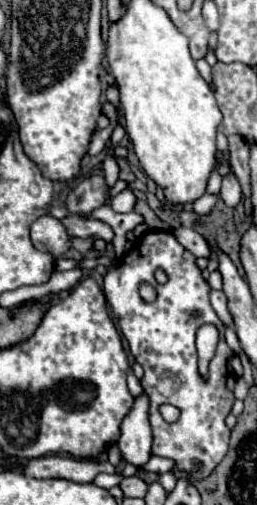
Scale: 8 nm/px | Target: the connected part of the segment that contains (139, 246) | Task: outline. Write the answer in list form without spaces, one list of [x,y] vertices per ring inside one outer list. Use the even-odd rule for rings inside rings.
[[[149,230],[137,238],[119,264],[105,274],[103,294],[125,340],[129,342],[131,354],[145,370],[141,386],[149,398],[149,422],[153,430],[151,452],[155,456],[171,458],[175,462],[175,470],[185,472],[191,480],[205,480],[229,448],[231,430],[227,428],[225,418],[235,400],[235,376],[231,370],[233,350],[225,344],[223,322],[209,302],[209,284],[201,278],[201,270],[195,266],[195,256],[185,250],[171,232]],[[157,268],[163,268],[169,276],[169,282],[163,286],[155,282],[153,272]],[[141,284],[151,284],[157,290],[155,302],[145,302],[139,296]],[[193,310],[199,312],[199,318],[191,318]],[[203,324],[213,324],[219,330],[219,344],[209,362],[209,380],[201,380],[197,372],[195,332]],[[167,402],[181,410],[181,418],[175,424],[165,422],[159,414],[159,406]],[[195,460],[203,464],[201,472],[195,472]]]

